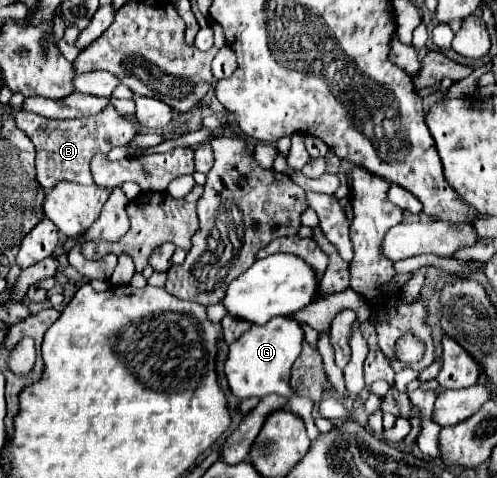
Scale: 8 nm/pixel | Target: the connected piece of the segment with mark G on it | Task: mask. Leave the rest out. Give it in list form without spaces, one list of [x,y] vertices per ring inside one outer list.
[[[274,317],[270,323],[262,327],[252,325],[250,331],[242,333],[242,337],[230,345],[230,353],[226,359],[226,377],[232,393],[240,399],[266,397],[270,393],[286,397],[289,409],[303,419],[307,434],[313,441],[320,435],[312,416],[314,403],[310,398],[292,395],[292,389],[288,385],[292,363],[300,357],[302,351],[302,341],[304,341],[304,329],[292,317]]]

